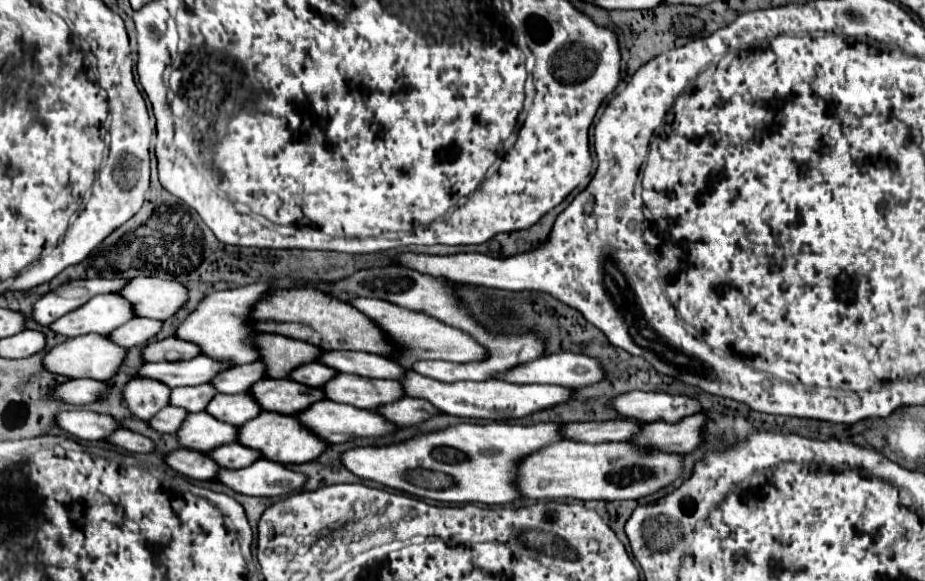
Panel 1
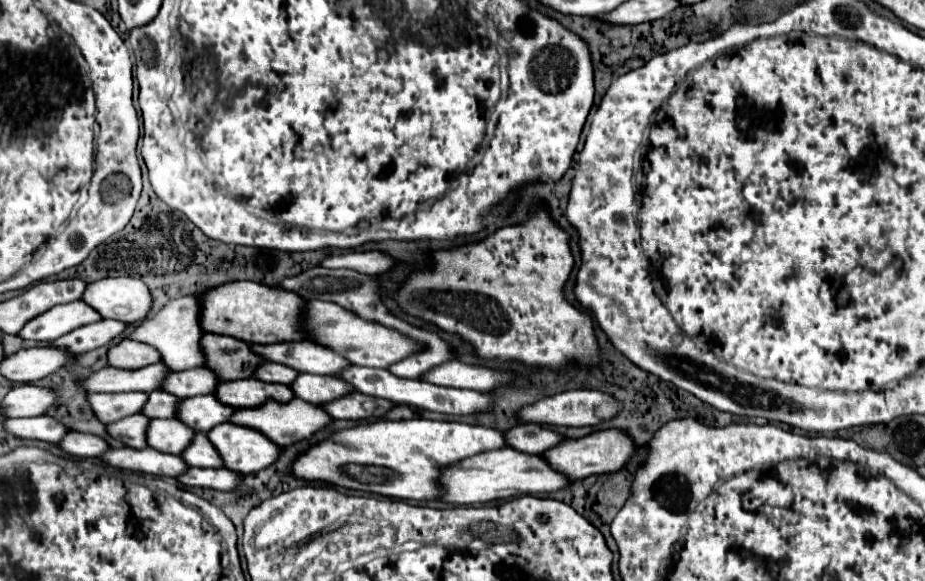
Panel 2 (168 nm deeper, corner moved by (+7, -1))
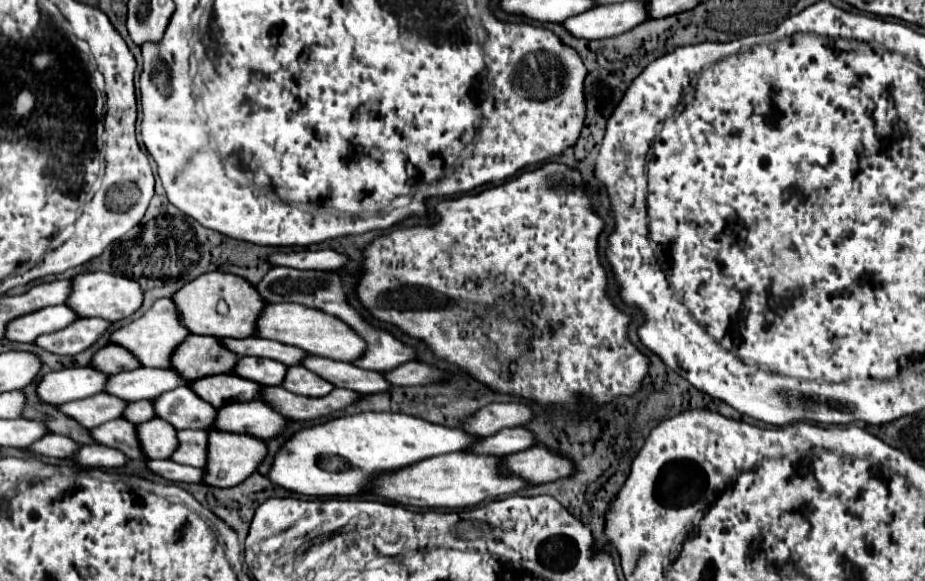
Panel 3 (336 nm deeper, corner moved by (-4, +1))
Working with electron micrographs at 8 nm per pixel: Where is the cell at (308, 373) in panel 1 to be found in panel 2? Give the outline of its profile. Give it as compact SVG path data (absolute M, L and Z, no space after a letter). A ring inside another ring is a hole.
M263 361L255 367L253 371L255 379L259 381L265 381L265 383L283 383L283 385L289 385L291 379L295 379L295 371L291 367L283 367L279 363L271 363L271 361Z

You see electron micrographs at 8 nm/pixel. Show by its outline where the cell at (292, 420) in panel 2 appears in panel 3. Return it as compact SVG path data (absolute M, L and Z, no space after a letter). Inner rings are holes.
M262 399L248 403L230 403L218 409L216 429L230 433L248 433L264 441L278 437L290 419L282 417L276 409L270 409Z

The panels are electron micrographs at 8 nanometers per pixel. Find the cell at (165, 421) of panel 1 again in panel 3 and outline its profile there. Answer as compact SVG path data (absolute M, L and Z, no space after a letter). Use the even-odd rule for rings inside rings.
M118 417L114 421L108 421L104 425L100 425L98 429L92 429L92 437L106 447L114 447L120 449L122 453L126 453L126 457L130 459L138 459L138 461L148 461L146 455L142 455L142 449L138 445L138 425L134 425L132 421L126 421L124 417Z

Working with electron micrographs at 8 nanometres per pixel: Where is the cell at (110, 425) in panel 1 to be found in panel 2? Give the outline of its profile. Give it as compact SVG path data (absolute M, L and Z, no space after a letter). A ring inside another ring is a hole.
M47 415L29 419L7 419L3 423L3 429L5 433L19 439L47 441L47 443L57 443L57 439L63 439L63 435L67 433L63 431L63 425L59 425L55 419L47 419Z

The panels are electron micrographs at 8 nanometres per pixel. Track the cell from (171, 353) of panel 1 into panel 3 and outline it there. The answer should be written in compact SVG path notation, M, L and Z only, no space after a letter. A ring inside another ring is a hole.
M106 345L104 349L100 349L94 359L92 359L92 367L102 371L102 373L108 373L108 375L114 375L114 373L122 373L122 371L132 371L132 369L138 369L138 357L134 357L130 351L122 349L122 345Z

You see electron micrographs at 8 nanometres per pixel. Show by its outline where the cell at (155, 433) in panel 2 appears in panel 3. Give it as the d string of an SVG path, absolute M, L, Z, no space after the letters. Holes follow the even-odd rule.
M160 417L138 425L138 439L150 459L170 459L174 449L178 449L176 433L178 431Z

